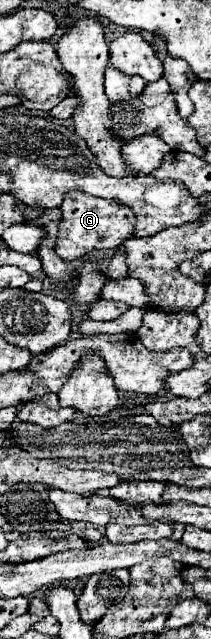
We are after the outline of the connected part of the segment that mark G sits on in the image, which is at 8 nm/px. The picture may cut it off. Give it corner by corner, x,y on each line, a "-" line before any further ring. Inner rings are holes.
66,193
60,209
64,217
60,221
60,233
56,237
56,253
64,261
76,261
96,249
118,249
122,241
132,237
134,213
128,205
122,205
118,201
106,201
86,193

